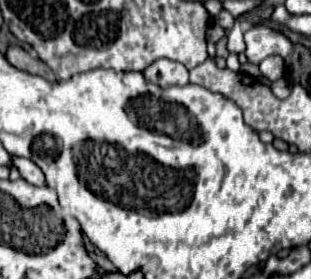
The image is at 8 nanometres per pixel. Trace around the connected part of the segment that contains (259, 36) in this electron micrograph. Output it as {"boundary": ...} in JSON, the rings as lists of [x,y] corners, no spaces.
{"boundary":[[[255,26],[245,32],[245,56],[251,64],[259,64],[263,58],[279,54],[287,58],[293,50],[293,44],[281,34],[265,26]]]}

